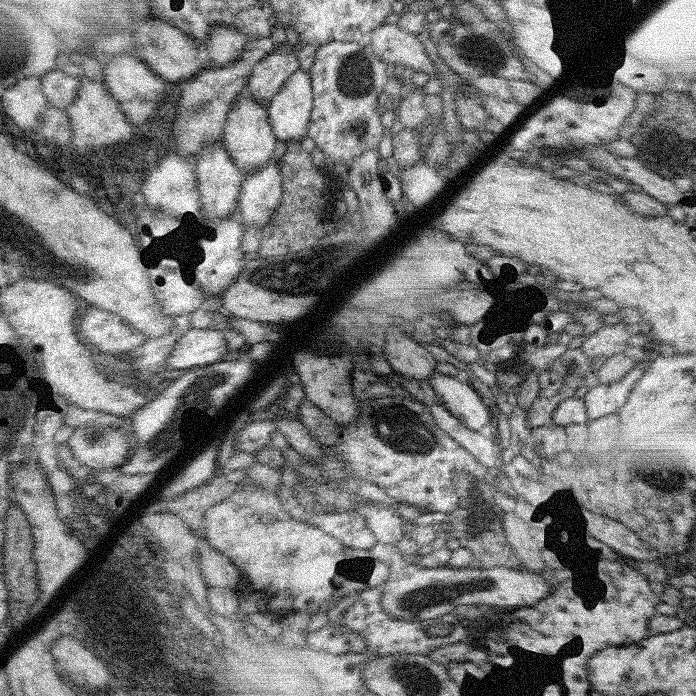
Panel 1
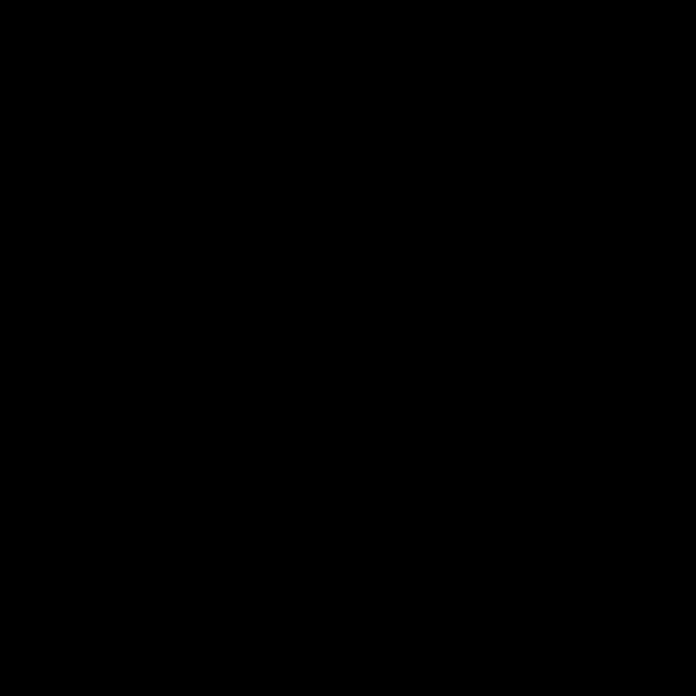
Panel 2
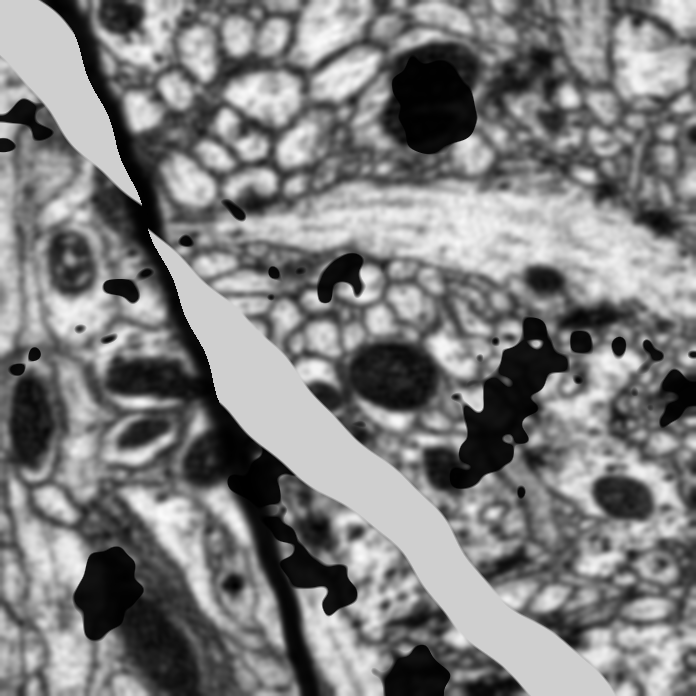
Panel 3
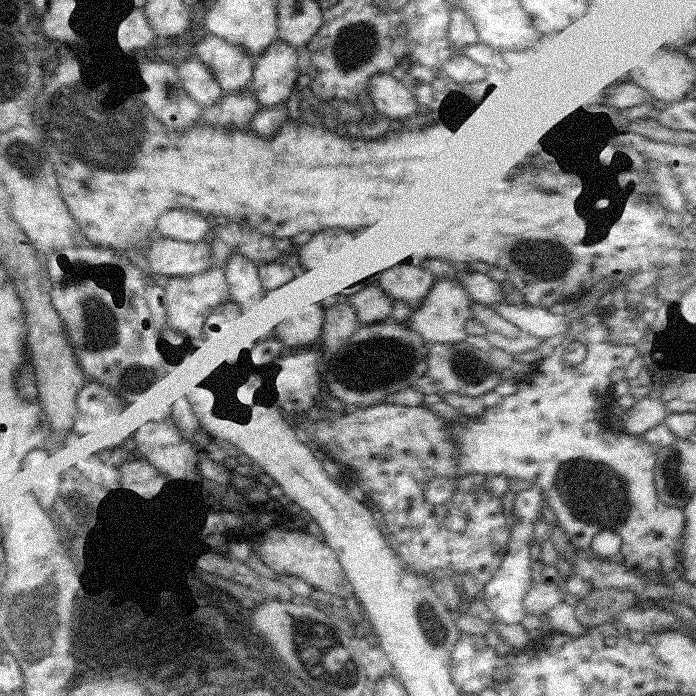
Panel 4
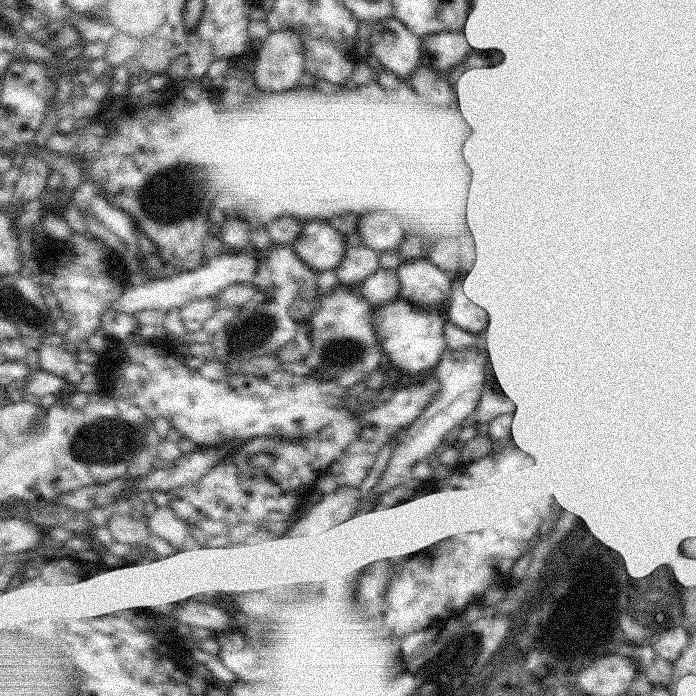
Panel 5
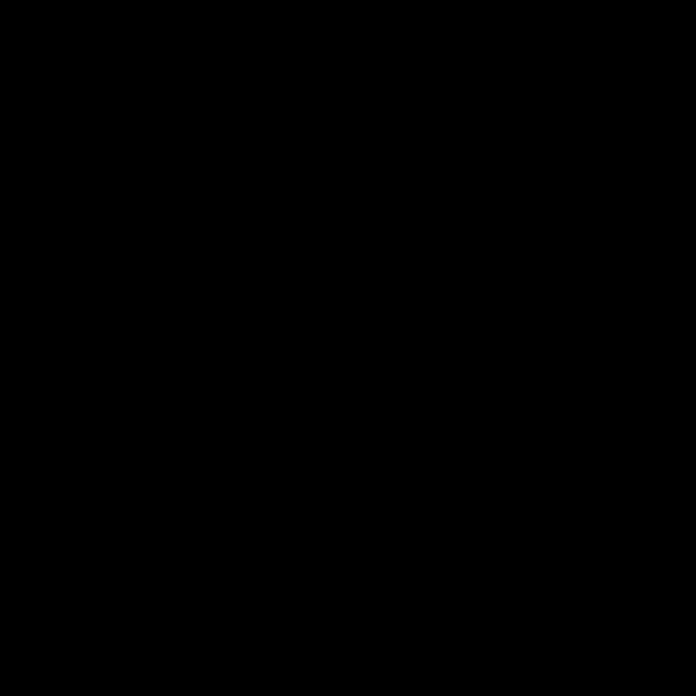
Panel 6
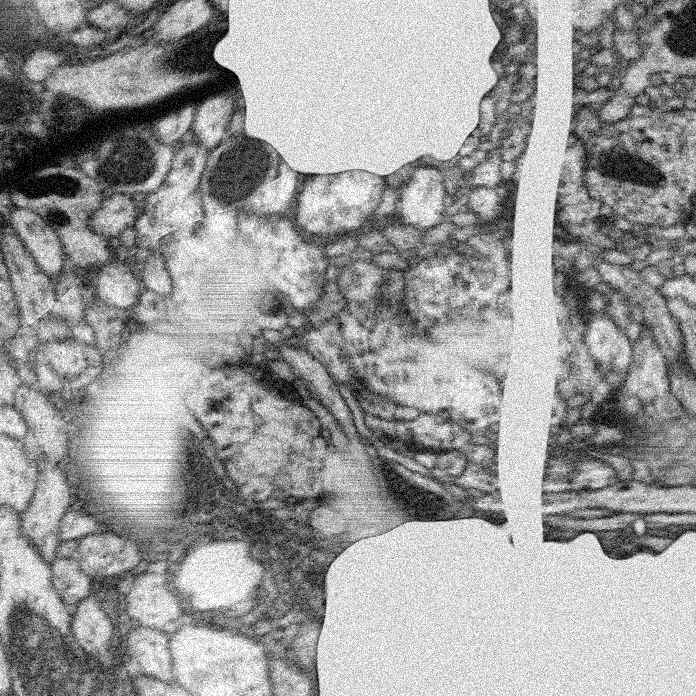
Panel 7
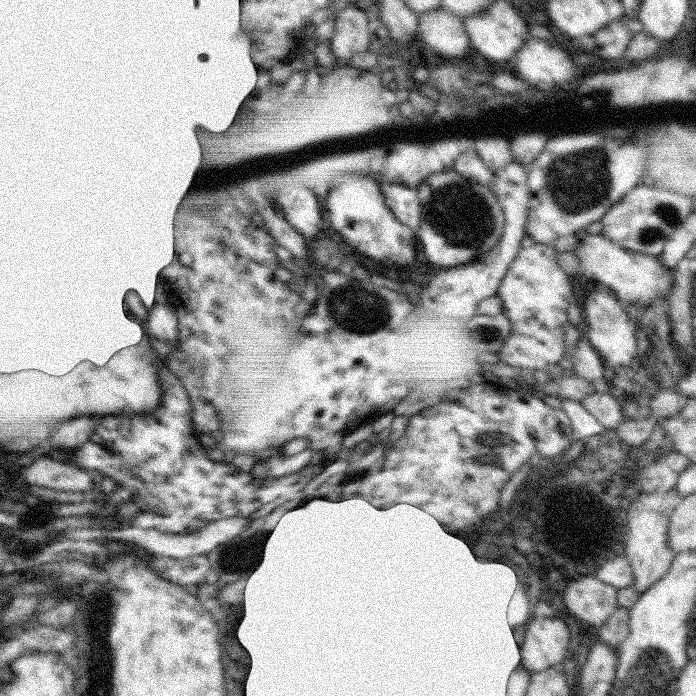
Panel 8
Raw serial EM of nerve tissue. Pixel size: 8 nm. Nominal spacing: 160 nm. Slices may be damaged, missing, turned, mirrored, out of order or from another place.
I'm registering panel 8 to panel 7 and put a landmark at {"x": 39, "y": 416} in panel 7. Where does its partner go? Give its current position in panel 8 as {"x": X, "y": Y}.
{"x": 664, "y": 488}

